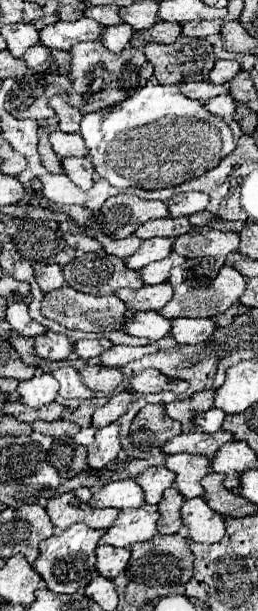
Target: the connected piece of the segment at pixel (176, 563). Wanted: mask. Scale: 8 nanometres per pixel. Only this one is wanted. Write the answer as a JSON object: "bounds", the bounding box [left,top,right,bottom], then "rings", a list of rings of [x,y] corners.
{"bounds":[125,534,193,586],"rings":[[[157,534],[149,542],[139,542],[131,546],[131,560],[127,564],[125,574],[129,580],[145,586],[171,586],[171,584],[185,584],[193,578],[193,552],[183,536],[161,536]]]}

